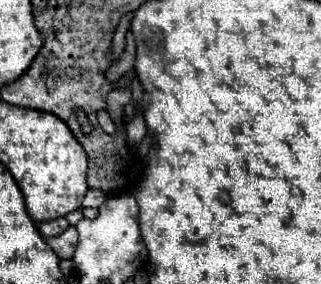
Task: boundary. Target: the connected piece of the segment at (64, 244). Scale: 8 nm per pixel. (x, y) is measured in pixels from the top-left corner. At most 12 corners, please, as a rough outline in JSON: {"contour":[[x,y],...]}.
{"contour":[[69,226],[61,236],[47,240],[61,260],[71,260],[77,230]]}

